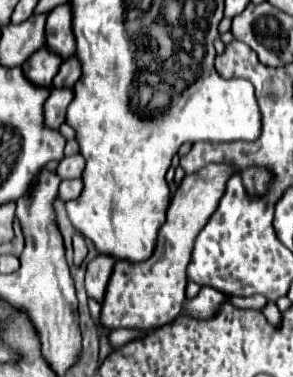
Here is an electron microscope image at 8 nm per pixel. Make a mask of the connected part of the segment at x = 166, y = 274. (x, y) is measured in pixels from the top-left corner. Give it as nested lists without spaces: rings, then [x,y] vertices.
[[[207,164],[195,174],[189,174],[179,184],[173,194],[171,206],[167,210],[167,222],[159,230],[157,250],[153,256],[139,264],[115,262],[107,294],[101,308],[101,324],[115,328],[159,328],[173,322],[185,304],[187,286],[187,264],[193,252],[193,242],[201,228],[209,222],[211,214],[217,210],[219,200],[225,192],[227,178],[235,172],[233,164]]]

